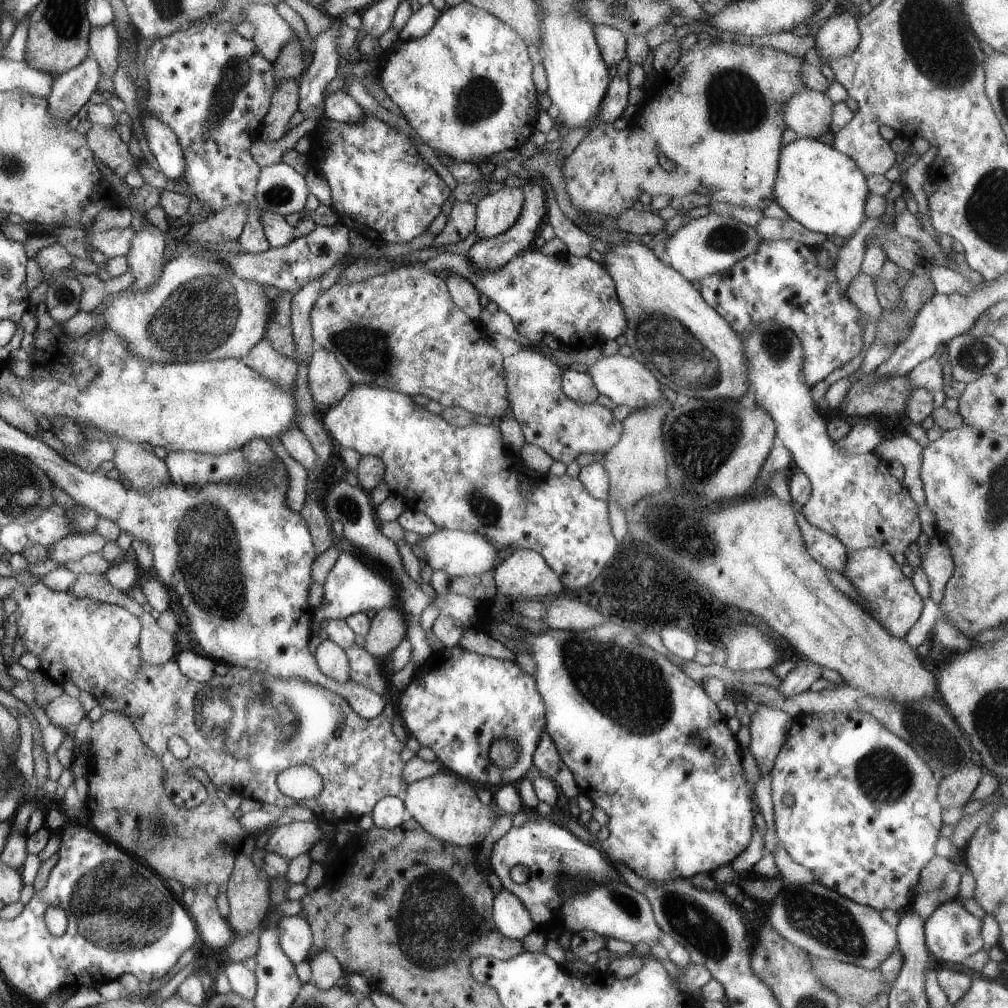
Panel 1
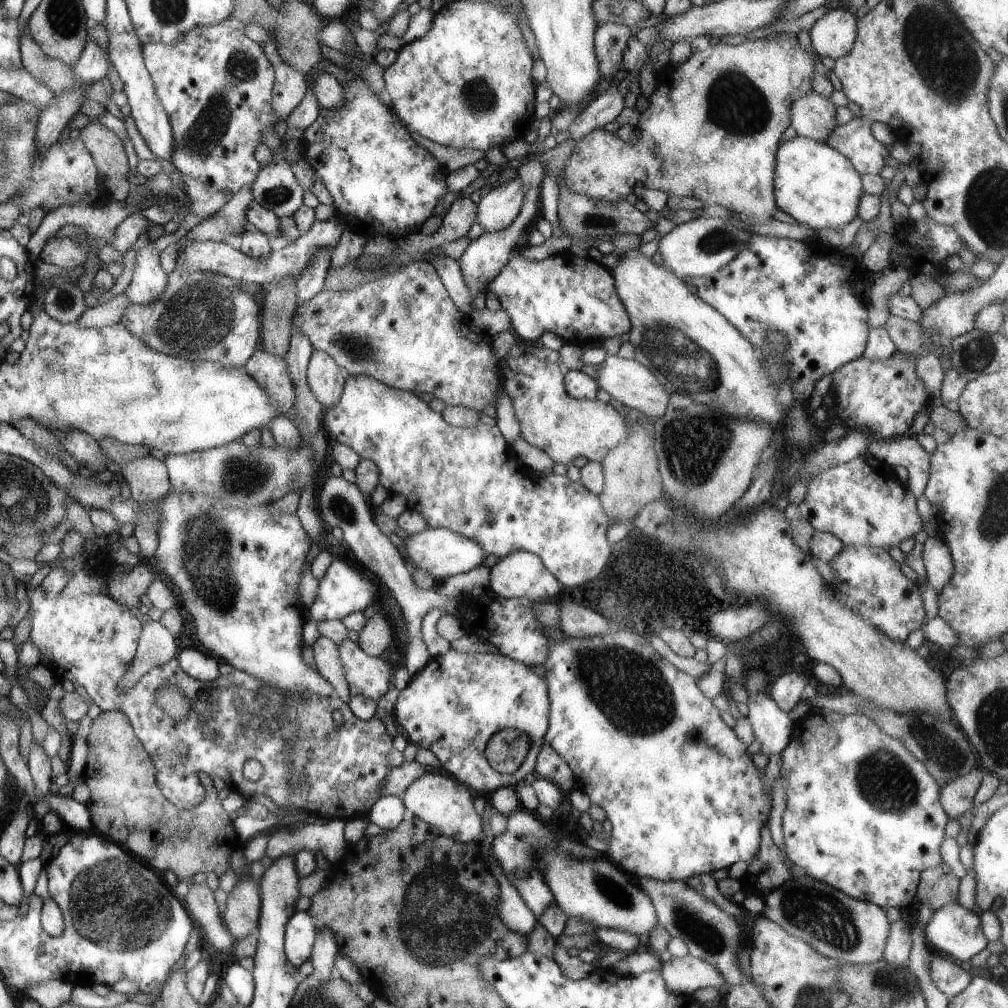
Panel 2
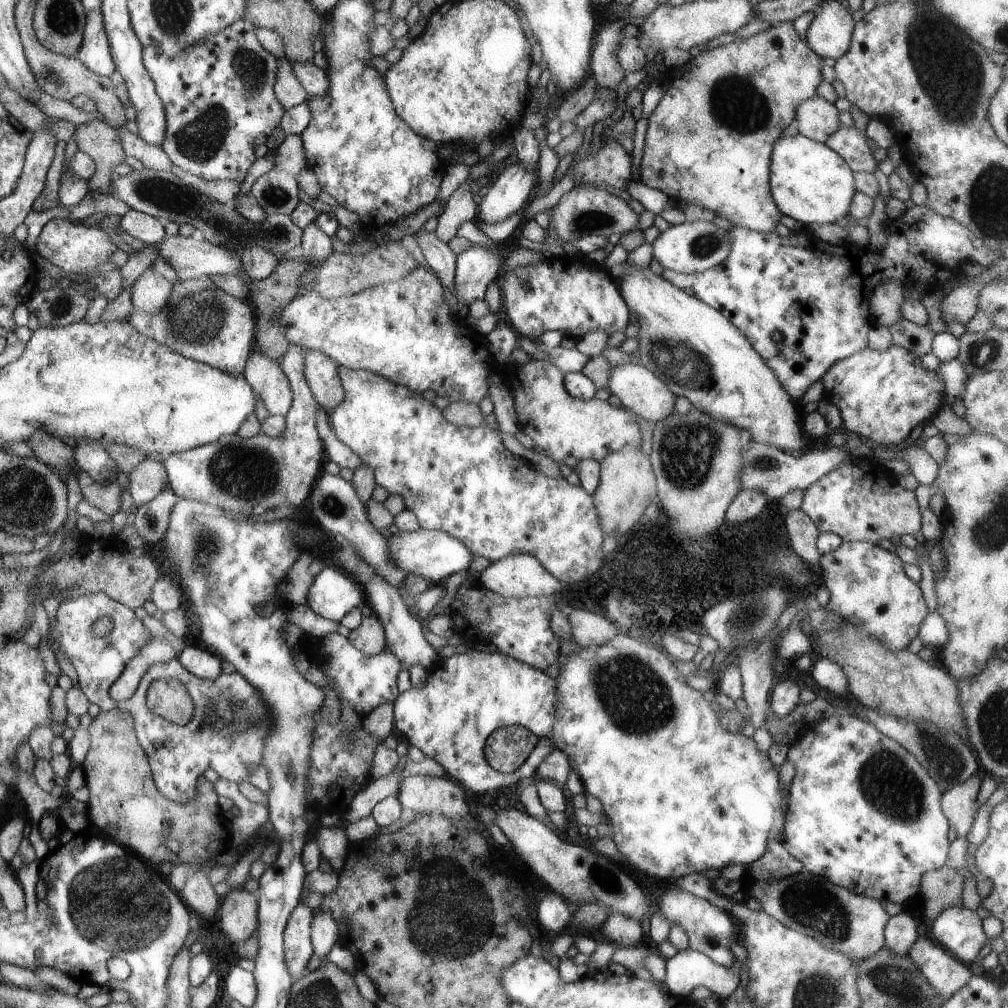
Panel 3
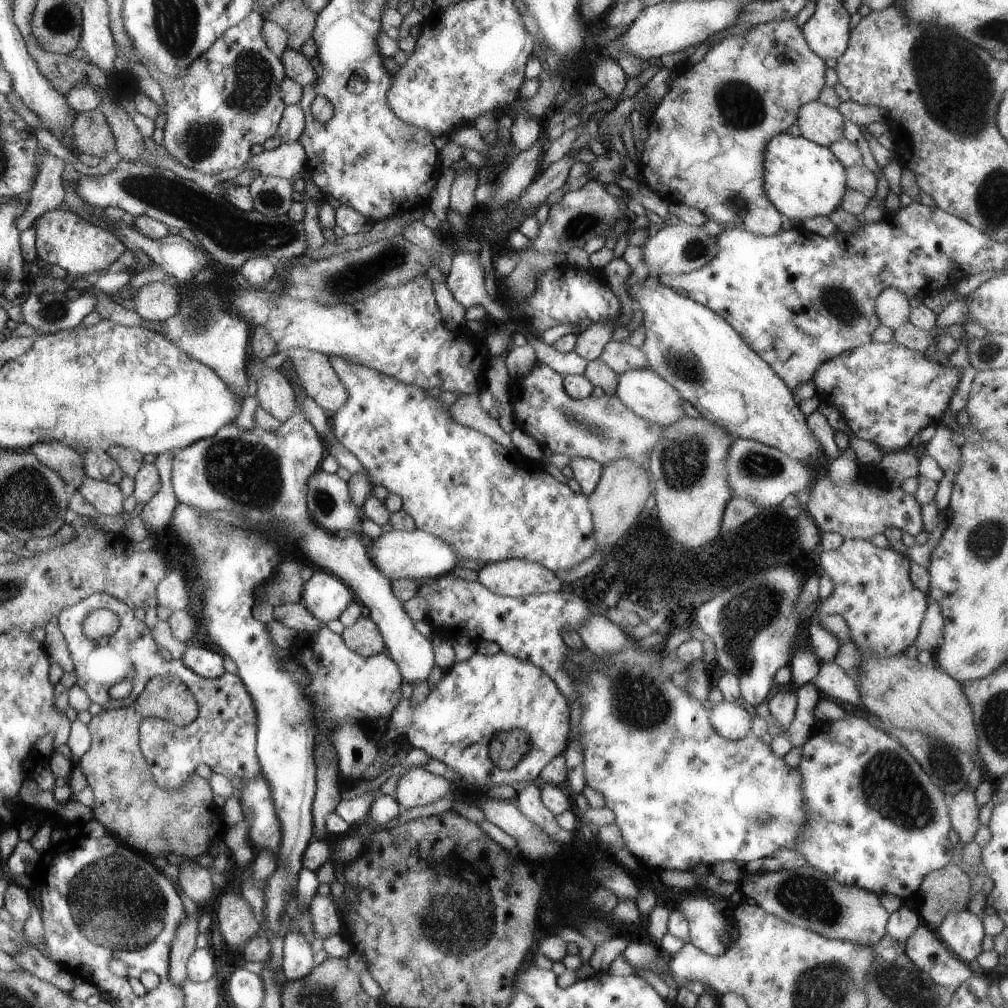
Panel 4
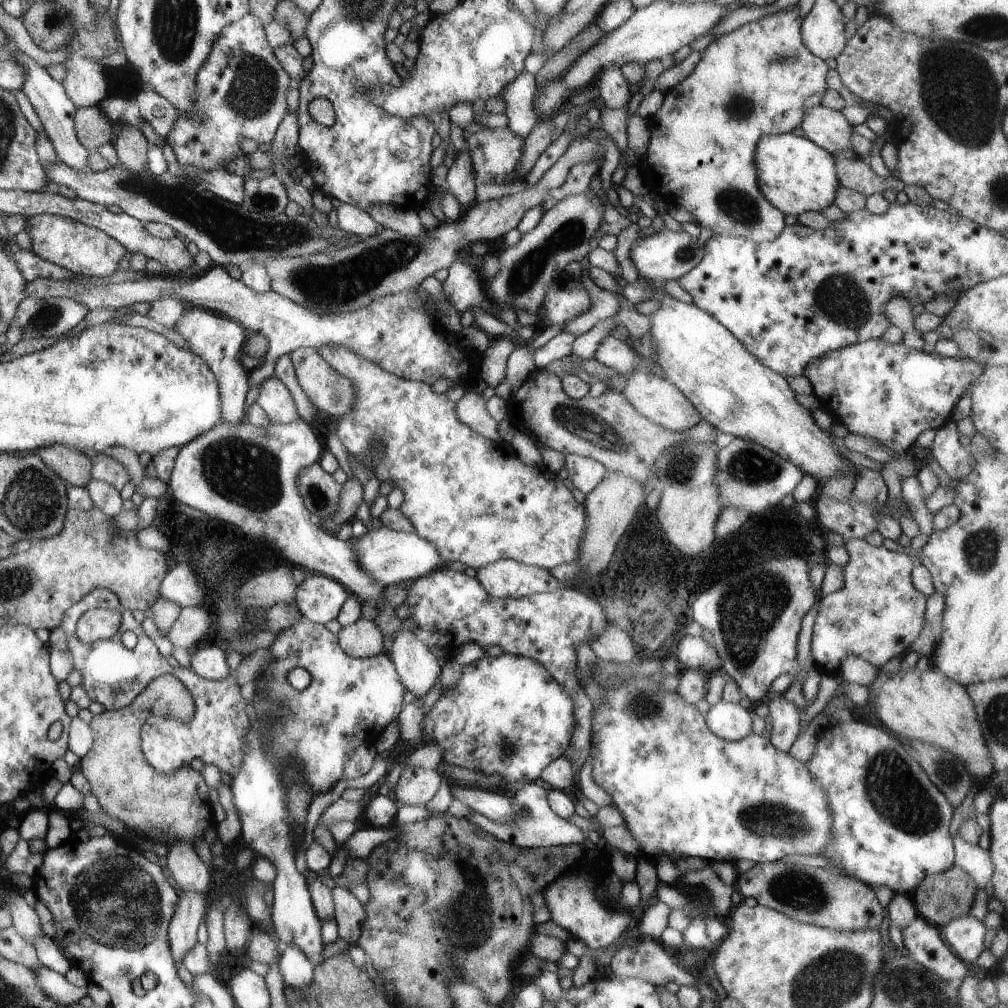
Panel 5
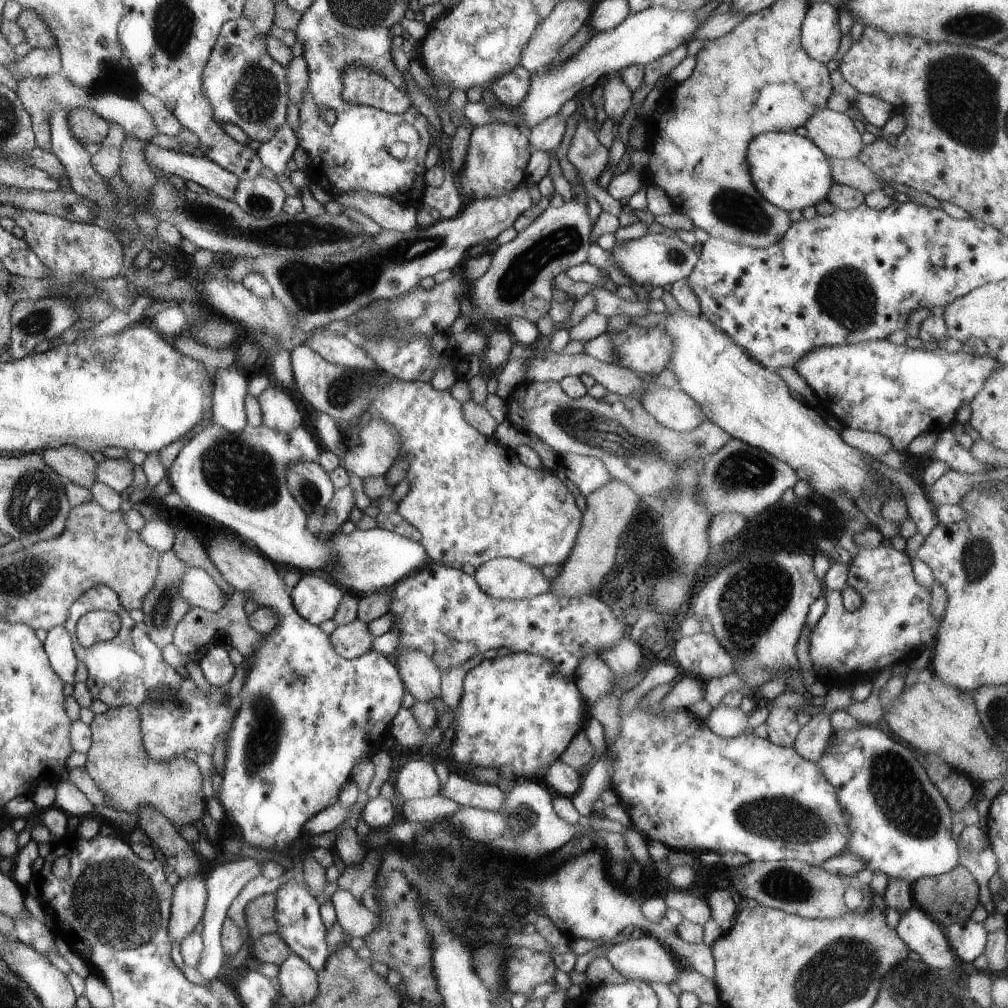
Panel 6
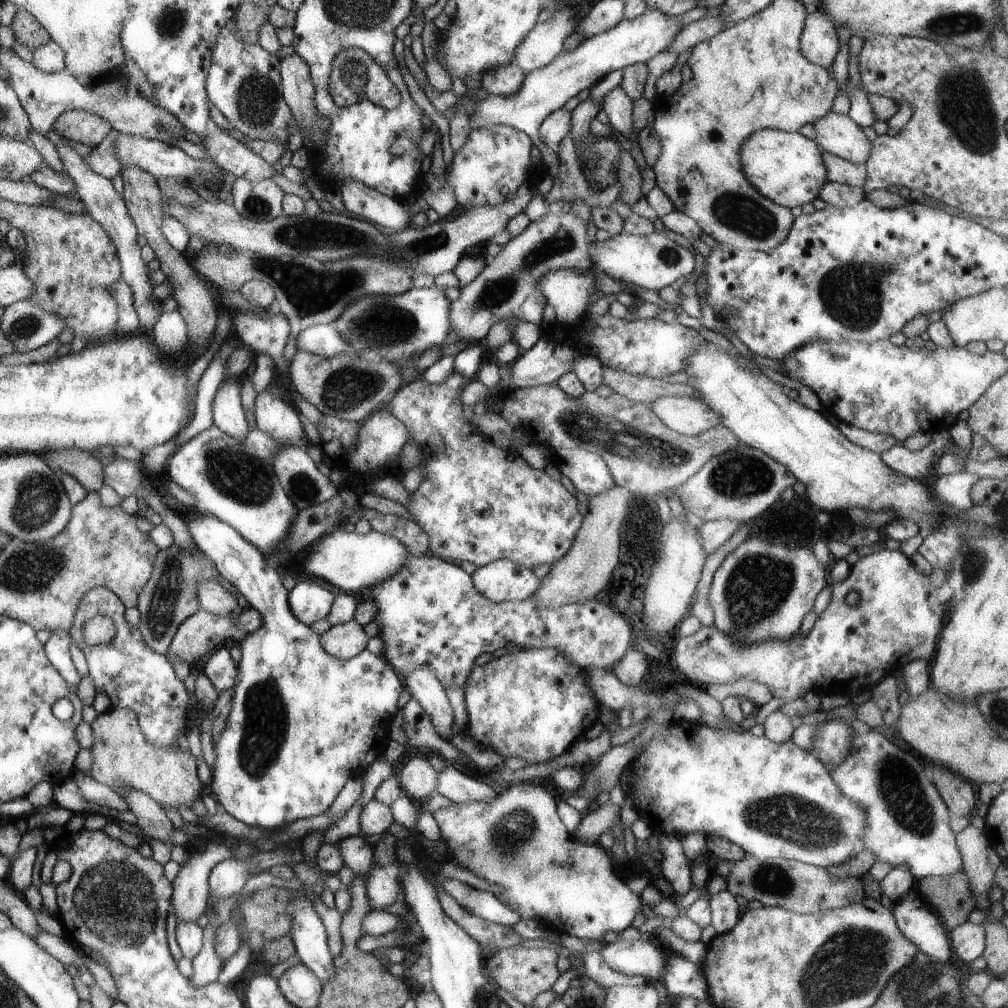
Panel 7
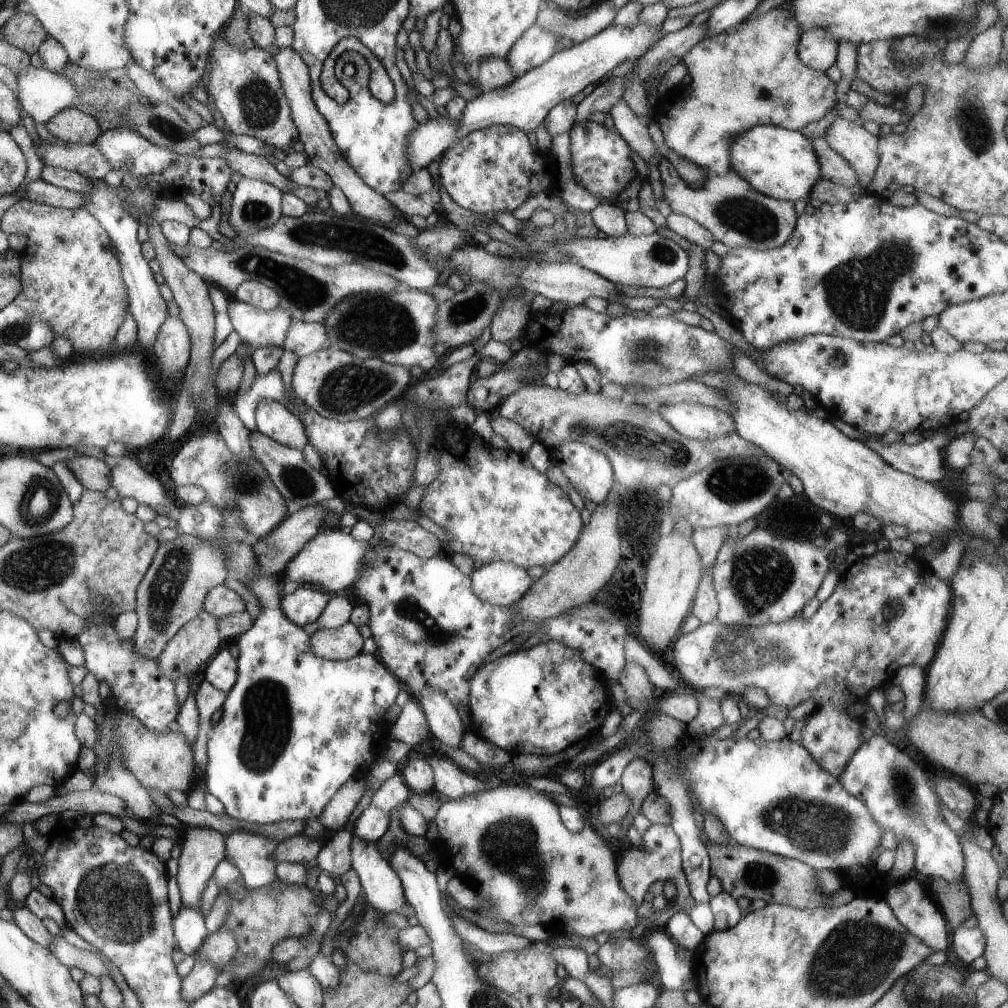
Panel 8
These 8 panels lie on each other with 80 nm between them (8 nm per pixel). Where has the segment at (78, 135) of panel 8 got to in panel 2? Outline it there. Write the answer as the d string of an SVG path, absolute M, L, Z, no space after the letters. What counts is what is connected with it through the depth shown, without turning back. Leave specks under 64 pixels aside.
M90 120L90 122L79 129L79 137L82 144L87 148L87 151L95 159L95 164L99 170L99 183L103 188L111 194L112 200L125 201L129 195L129 182L126 179L126 173L129 170L128 156L124 151L124 143L122 140L106 126L98 121Z

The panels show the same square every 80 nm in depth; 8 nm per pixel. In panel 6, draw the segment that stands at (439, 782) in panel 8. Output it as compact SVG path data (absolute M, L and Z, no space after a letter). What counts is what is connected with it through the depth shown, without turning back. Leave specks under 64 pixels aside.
M450 772L440 792L458 805L489 811L499 809L505 799L504 792L497 784L470 780L456 772Z

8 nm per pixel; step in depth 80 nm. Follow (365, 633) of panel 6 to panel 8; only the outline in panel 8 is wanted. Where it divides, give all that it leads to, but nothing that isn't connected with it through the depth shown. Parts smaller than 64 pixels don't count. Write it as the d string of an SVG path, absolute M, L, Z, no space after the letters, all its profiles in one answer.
M350 621L333 629L318 629L311 635L310 648L320 658L345 661L362 652L365 639Z

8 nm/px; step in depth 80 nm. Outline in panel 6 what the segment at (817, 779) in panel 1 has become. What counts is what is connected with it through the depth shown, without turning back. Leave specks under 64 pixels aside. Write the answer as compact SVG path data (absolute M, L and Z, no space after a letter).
M862 725L859 730L832 732L824 754L816 761L824 776L837 792L849 816L851 837L846 851L852 851L866 862L866 868L881 870L890 879L904 879L914 884L920 878L943 875L959 864L959 844L952 838L952 811L947 800L934 786L926 770L918 764L912 750L890 738L882 727Z

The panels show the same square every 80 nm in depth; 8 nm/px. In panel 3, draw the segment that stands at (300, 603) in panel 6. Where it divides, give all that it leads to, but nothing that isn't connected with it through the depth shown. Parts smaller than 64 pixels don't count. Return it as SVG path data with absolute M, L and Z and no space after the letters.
M327 562L307 594L307 605L317 615L337 623L350 609L365 603L365 593L351 574Z

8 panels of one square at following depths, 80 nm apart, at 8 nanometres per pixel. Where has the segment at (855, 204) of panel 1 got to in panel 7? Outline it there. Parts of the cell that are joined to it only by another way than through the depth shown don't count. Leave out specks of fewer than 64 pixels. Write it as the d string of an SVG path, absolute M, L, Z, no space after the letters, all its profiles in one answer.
M760 129L742 143L739 155L748 182L762 196L789 209L813 202L819 188L828 181L820 146L800 133Z

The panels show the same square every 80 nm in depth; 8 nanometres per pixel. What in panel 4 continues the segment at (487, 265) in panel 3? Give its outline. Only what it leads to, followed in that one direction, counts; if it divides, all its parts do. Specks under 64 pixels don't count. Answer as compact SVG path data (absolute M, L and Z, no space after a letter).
M467 250L456 251L445 285L461 307L482 306L486 314L498 322L514 320L508 308L504 307L506 304L500 304L486 291L484 269L478 254Z

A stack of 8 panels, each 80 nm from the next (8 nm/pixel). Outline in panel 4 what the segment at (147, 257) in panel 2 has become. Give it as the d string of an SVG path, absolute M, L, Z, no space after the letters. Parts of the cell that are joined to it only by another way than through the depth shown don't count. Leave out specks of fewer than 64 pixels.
M160 282L145 284L139 288L134 300L136 312L145 320L161 323L178 312L181 296L177 285Z

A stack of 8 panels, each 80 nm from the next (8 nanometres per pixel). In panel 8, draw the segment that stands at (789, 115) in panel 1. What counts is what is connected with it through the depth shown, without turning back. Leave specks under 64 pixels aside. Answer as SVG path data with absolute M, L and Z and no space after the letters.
M840 117L831 125L824 137L827 138L829 145L856 170L858 186L868 187L880 162L879 137L871 134L864 125Z

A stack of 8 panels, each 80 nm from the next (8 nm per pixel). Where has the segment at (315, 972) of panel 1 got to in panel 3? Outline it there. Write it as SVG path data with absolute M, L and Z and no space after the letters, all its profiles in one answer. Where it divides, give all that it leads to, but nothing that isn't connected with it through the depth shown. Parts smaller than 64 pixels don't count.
M315 909L311 922L311 941L314 952L326 961L328 951L337 946L340 934L339 924L331 912L324 909Z

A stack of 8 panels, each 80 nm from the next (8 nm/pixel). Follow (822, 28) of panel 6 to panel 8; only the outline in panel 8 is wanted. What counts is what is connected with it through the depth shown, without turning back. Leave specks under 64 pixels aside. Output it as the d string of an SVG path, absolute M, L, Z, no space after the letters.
M813 28L802 33L797 53L804 65L826 72L837 59L838 41L824 29Z

